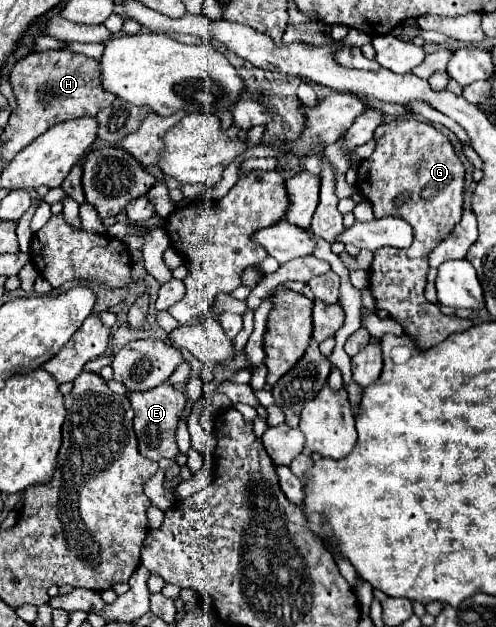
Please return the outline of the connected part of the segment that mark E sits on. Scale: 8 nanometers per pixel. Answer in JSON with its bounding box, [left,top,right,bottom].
[129,384,187,462]

